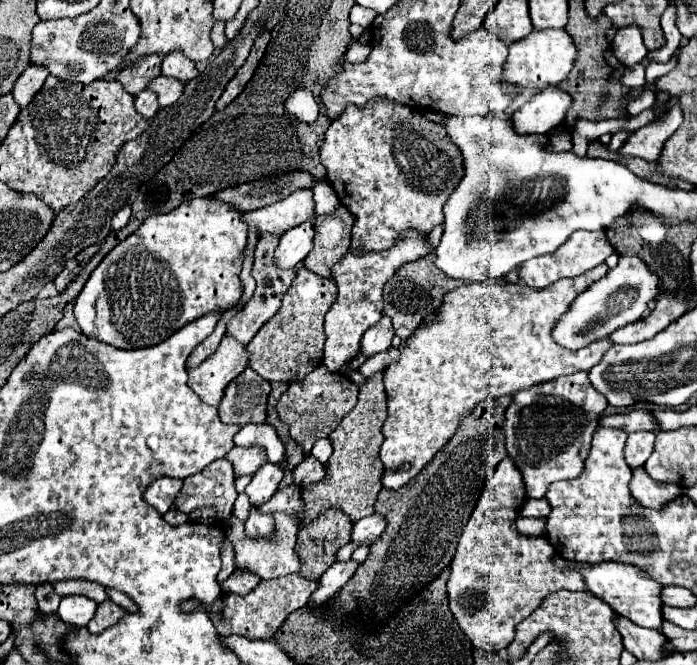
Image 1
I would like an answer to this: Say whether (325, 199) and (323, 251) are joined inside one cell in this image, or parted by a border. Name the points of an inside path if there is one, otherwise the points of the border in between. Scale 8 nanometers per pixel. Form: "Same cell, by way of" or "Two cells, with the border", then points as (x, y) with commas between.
Two cells, with the border (316, 215), (330, 214), (330, 212), (334, 212), (334, 210), (338, 207), (338, 204), (341, 203)

